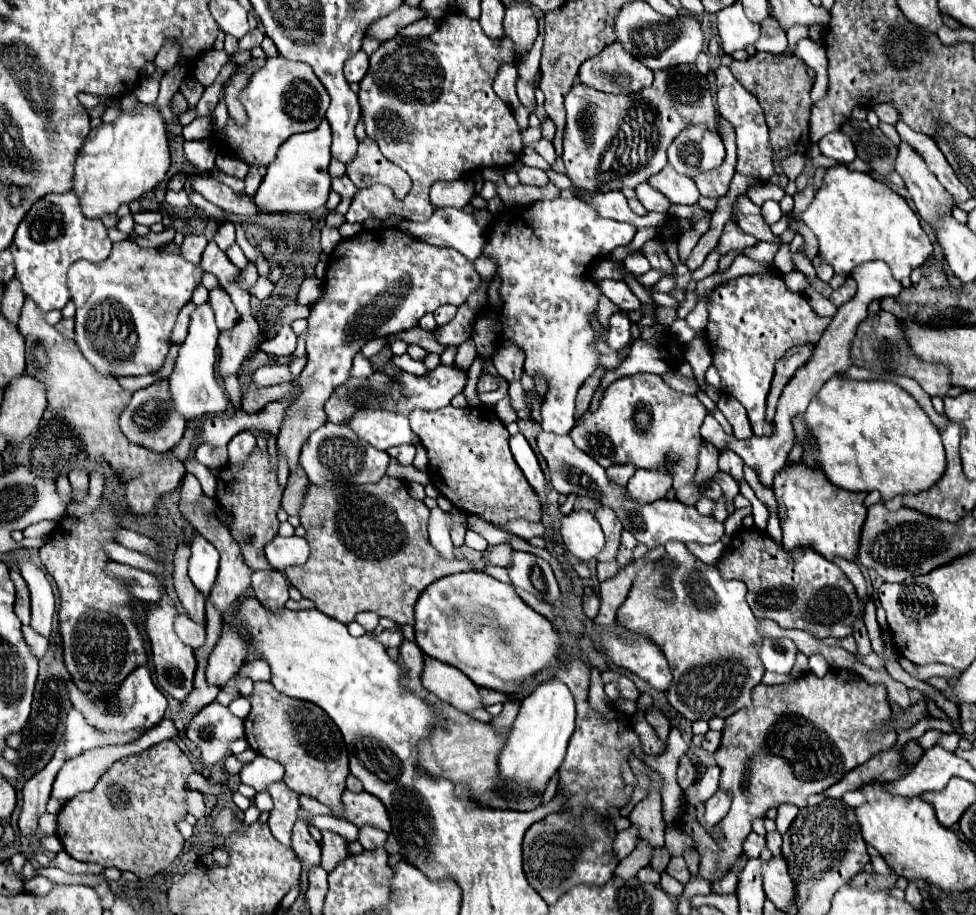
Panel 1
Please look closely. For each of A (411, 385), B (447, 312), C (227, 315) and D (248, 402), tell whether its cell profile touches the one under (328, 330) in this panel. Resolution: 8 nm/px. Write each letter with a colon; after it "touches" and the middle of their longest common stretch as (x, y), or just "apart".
A: touches (329, 397)
B: touches (444, 305)
C: apart
D: touches (295, 392)

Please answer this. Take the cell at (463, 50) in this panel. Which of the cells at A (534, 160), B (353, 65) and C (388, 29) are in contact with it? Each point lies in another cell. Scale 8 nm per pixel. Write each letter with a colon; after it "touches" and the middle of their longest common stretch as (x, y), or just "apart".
A: touches (520, 155)
B: touches (367, 69)
C: touches (389, 39)

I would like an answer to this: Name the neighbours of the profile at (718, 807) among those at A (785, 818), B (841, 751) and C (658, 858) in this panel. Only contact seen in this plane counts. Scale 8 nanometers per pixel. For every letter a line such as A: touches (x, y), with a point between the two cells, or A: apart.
A: apart
B: touches (729, 806)
C: apart

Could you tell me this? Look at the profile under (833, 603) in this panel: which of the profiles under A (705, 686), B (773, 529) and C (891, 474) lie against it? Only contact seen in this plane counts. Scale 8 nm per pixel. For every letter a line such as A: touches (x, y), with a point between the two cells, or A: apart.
A: touches (746, 589)
B: touches (772, 538)
C: apart

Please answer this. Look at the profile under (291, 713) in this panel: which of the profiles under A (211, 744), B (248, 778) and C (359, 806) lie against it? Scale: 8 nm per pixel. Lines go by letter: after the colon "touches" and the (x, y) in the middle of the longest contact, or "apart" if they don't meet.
A: touches (243, 729)
B: touches (275, 761)
C: touches (343, 803)

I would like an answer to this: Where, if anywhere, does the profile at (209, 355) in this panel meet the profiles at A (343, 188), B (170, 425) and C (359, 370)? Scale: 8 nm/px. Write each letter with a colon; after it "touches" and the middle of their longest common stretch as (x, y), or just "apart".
A: apart
B: touches (172, 402)
C: apart

